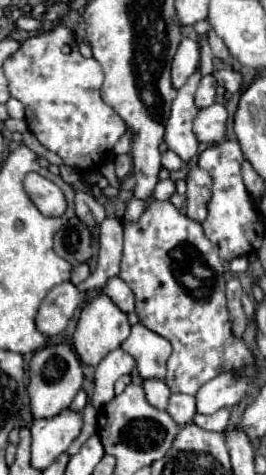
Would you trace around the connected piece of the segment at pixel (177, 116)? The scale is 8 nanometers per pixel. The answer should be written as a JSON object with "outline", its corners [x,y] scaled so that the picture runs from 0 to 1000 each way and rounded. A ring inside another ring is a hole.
{"outline":[[[741,145],[703,175],[673,187],[650,225],[643,225],[643,246],[628,255],[620,272],[620,301],[643,318],[658,318],[695,343],[741,331],[748,322],[748,297],[726,284],[726,251],[748,238],[733,221],[733,192],[756,171],[756,149]]]}

